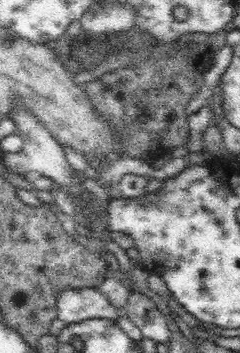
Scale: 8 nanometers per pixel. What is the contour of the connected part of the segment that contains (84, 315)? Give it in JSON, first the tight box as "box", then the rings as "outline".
{"box":[57,287,126,325],"outline":[[[101,287],[62,290],[57,295],[57,314],[67,325],[96,318],[117,321],[126,316],[125,310],[113,307]]]}

